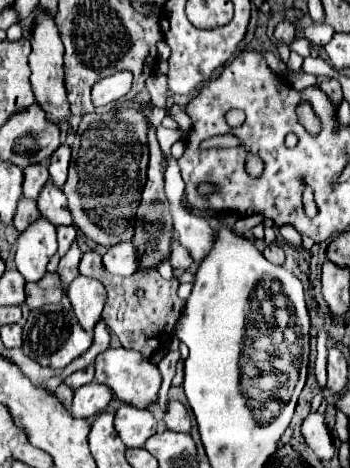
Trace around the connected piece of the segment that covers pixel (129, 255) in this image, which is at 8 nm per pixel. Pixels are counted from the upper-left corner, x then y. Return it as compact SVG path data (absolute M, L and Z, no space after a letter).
M121 242L111 246L103 254L103 268L117 276L131 276L137 270L135 246L131 246L131 242Z

